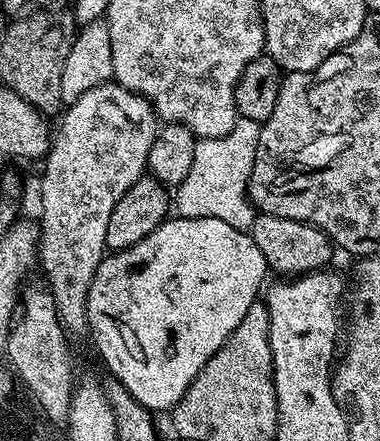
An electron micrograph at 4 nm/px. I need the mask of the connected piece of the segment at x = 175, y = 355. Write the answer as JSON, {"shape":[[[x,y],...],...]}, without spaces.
{"shape":[[[173,216],[161,222],[159,228],[155,228],[155,232],[151,232],[135,245],[128,246],[125,250],[106,253],[95,272],[95,280],[91,280],[91,288],[87,296],[87,312],[89,313],[91,335],[93,334],[94,340],[97,341],[97,350],[101,353],[106,368],[121,381],[118,382],[120,389],[127,391],[140,406],[150,412],[172,411],[173,407],[177,405],[177,401],[185,395],[187,388],[195,380],[195,376],[199,376],[203,364],[207,364],[207,360],[211,360],[211,356],[215,356],[215,352],[219,352],[219,348],[227,340],[227,336],[231,336],[231,332],[235,332],[235,328],[239,328],[239,320],[243,320],[243,316],[247,316],[247,308],[251,308],[251,304],[258,301],[259,295],[262,293],[261,281],[264,280],[265,274],[267,275],[265,257],[263,252],[259,252],[253,237],[246,231],[237,230],[231,224],[217,218]]]}

